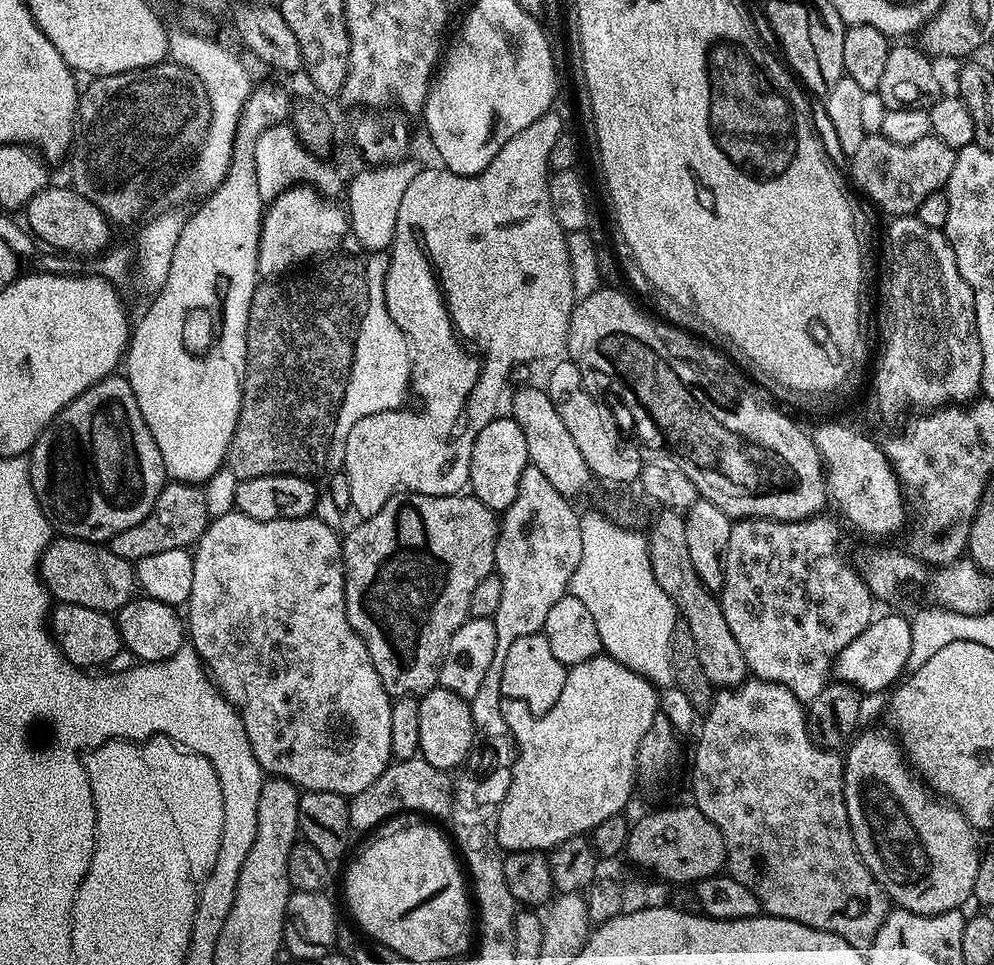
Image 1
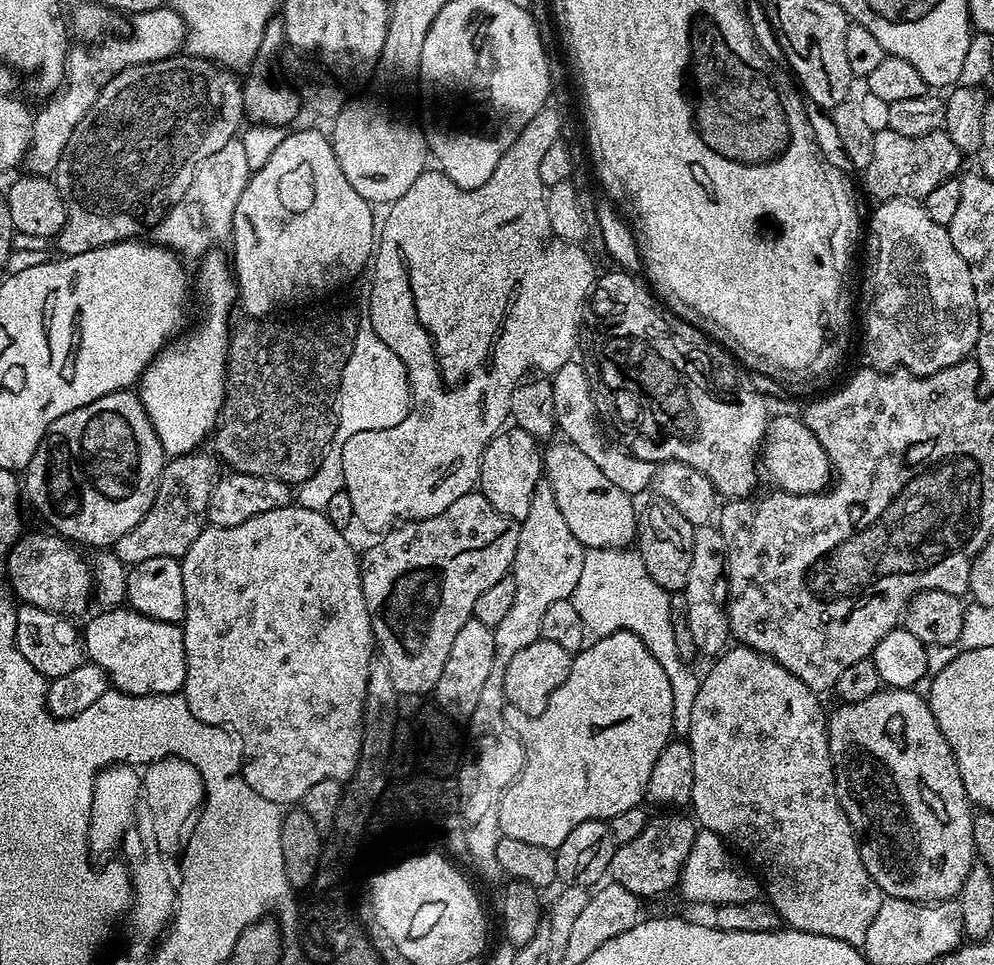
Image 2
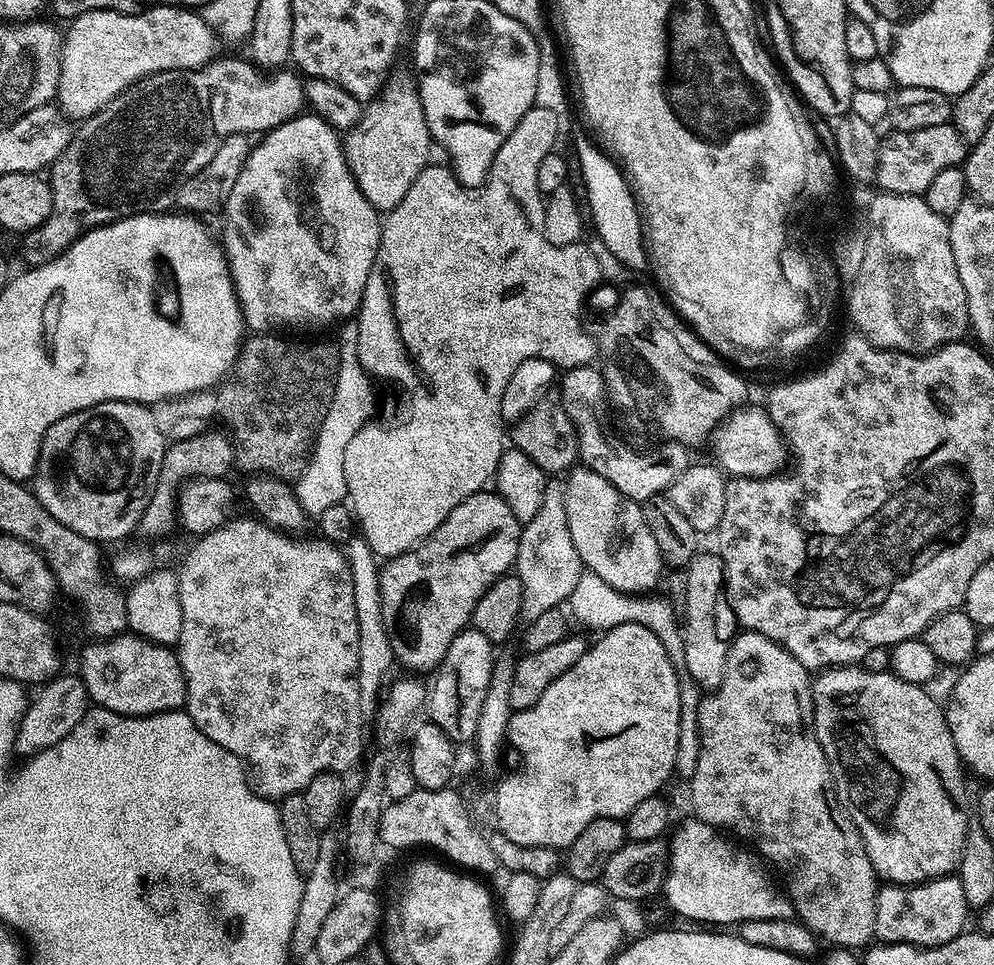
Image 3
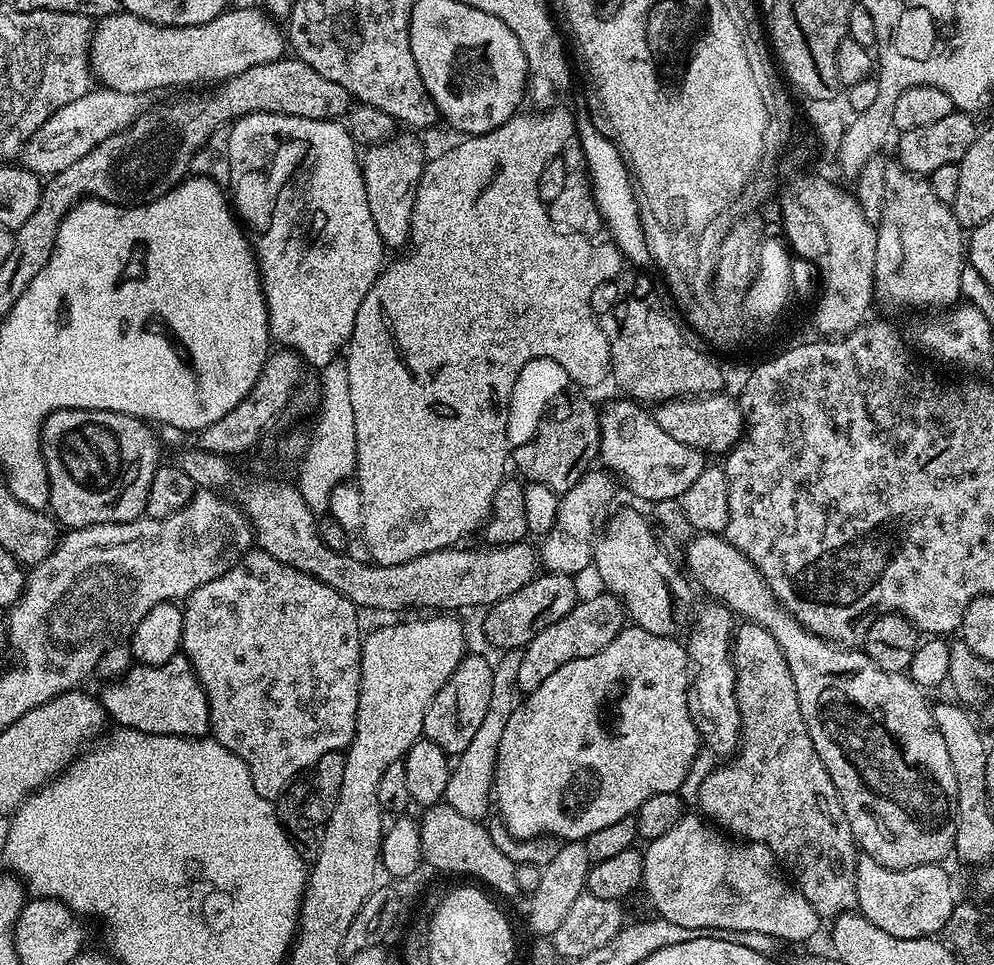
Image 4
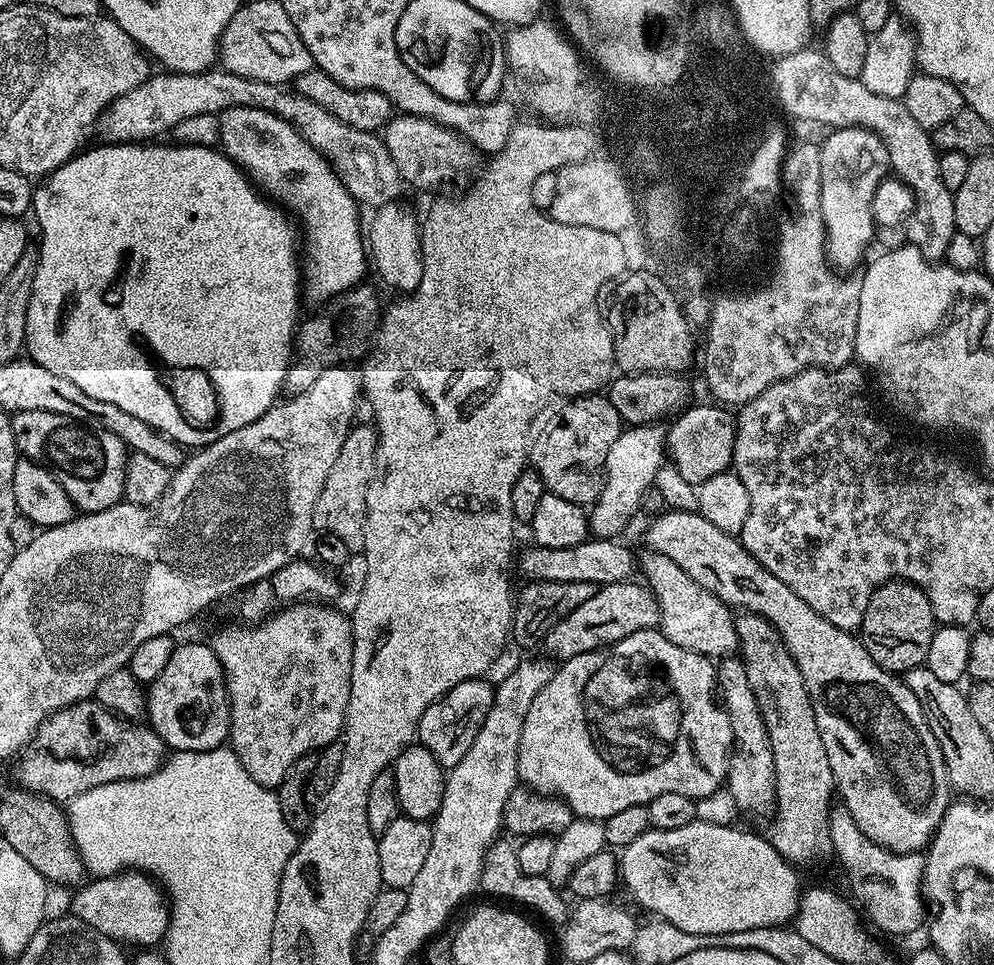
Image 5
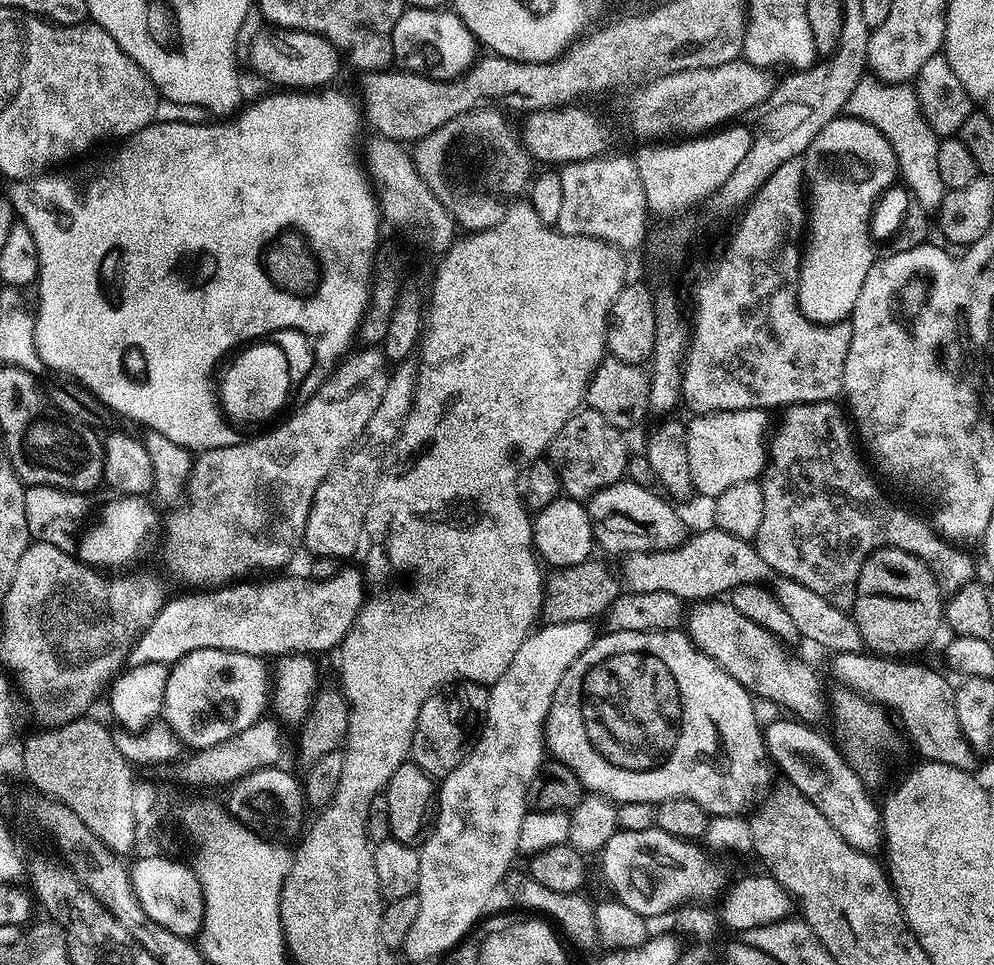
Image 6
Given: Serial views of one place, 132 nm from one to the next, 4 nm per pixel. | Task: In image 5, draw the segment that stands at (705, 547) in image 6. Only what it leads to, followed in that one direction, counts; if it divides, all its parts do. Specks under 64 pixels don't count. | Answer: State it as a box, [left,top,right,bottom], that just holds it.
[518,538,638,586]

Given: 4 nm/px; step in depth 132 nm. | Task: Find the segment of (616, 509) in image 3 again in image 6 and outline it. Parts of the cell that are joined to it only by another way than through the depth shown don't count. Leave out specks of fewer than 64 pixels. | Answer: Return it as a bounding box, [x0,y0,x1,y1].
[686,598,826,722]

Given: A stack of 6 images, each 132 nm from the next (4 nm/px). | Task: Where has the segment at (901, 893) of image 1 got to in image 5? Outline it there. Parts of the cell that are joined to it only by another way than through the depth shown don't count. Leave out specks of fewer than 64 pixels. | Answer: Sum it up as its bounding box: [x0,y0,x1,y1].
[646,511,950,854]

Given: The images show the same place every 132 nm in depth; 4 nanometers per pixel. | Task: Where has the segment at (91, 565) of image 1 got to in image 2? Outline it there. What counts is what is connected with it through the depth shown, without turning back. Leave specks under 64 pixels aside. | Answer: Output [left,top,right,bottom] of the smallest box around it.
[6,531,94,618]

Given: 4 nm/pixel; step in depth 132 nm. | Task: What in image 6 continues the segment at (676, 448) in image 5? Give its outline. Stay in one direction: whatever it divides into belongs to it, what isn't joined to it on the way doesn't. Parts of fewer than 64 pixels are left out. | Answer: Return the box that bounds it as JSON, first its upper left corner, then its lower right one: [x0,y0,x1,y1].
[686,408,770,498]

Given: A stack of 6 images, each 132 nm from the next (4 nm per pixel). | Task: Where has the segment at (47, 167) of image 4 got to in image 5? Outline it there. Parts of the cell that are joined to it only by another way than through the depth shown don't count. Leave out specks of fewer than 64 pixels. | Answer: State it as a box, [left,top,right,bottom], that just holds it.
[98,70,402,210]

